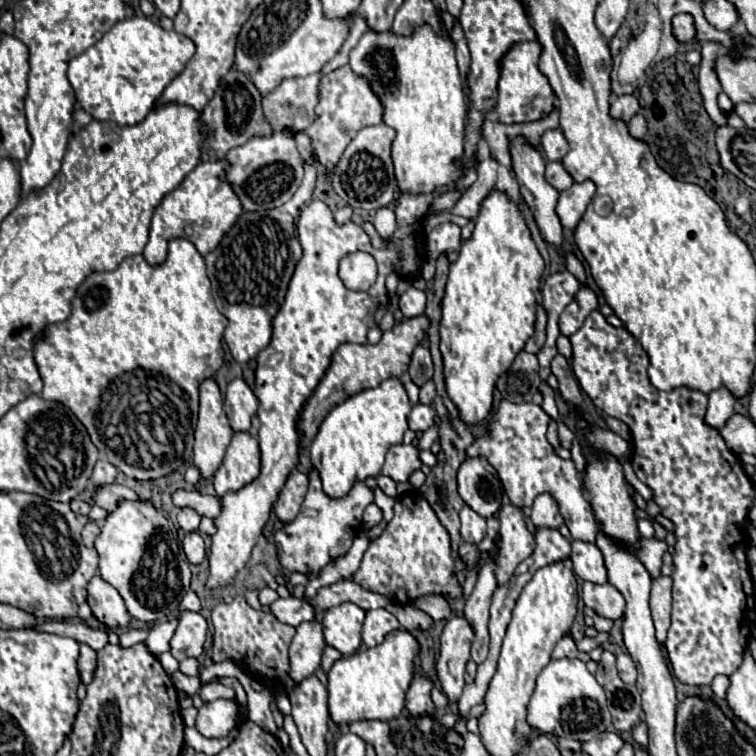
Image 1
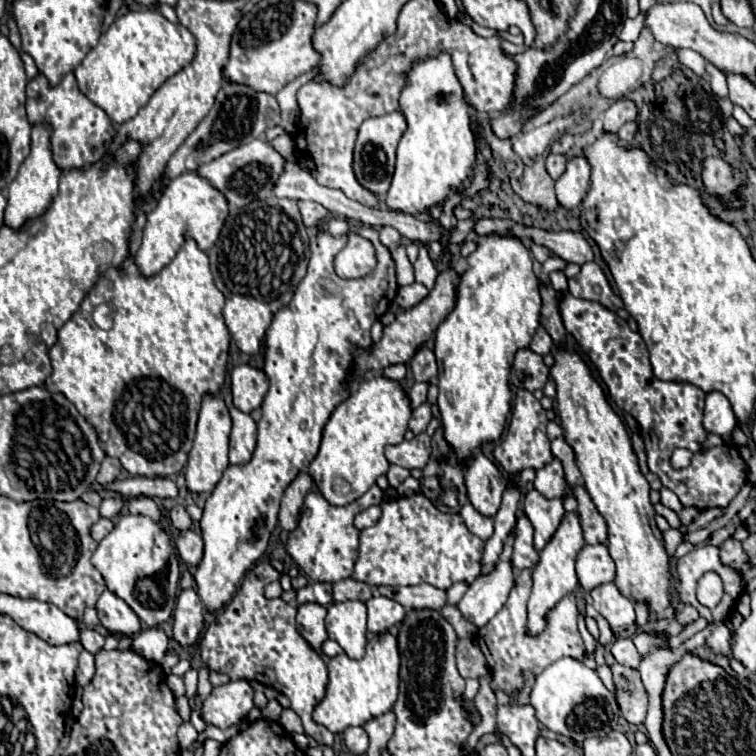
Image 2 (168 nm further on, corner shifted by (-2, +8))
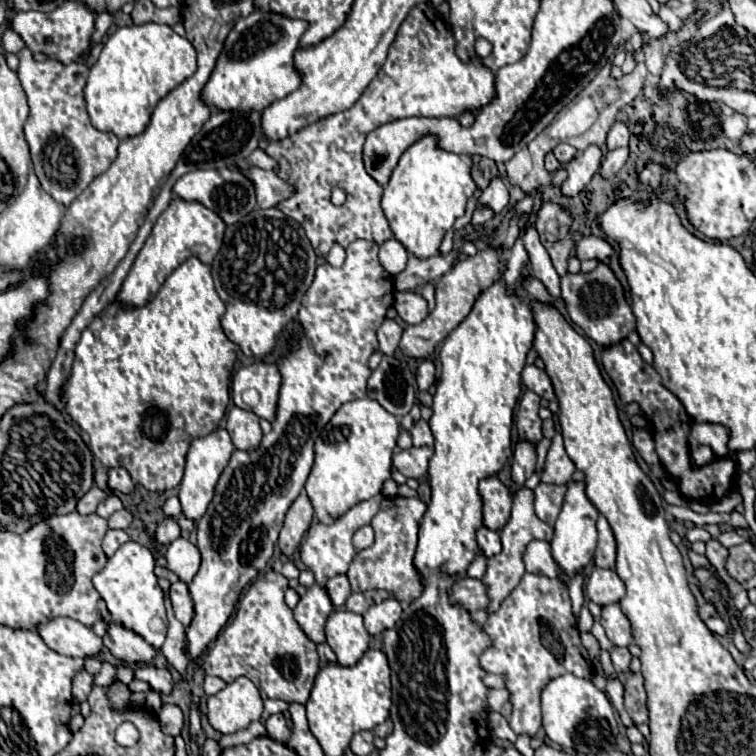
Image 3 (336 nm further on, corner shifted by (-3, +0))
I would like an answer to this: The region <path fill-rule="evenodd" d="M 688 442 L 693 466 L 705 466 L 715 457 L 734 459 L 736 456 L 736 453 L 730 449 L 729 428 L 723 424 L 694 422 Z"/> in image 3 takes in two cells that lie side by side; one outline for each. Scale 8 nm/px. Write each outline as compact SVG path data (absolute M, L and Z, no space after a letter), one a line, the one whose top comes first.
M694 422L689 435L691 448L705 445L711 448L718 458L729 457L734 459L735 452L730 449L729 428L723 424L709 422Z
M700 445L690 449L689 456L691 456L691 461L693 466L705 466L711 462L715 456L714 452L705 445Z

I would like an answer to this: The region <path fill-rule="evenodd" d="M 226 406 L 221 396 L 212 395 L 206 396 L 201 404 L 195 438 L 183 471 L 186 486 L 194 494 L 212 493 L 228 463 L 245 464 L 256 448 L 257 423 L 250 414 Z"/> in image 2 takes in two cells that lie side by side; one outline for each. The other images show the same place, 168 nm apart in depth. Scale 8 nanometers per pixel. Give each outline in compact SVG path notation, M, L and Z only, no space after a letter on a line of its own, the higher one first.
M212 395L206 396L201 404L195 438L183 471L186 486L194 494L212 493L228 466L232 420L229 409L226 406L221 396Z
M229 408L232 429L229 437L229 463L245 464L252 457L256 448L257 423L250 414L245 414L238 408Z

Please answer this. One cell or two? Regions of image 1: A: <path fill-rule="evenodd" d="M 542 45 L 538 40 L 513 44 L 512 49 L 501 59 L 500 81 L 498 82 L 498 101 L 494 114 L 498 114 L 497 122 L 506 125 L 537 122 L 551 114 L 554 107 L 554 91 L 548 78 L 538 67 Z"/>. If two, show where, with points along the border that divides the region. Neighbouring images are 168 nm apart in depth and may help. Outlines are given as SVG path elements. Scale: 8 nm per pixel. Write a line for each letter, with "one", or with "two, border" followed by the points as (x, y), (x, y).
A: one

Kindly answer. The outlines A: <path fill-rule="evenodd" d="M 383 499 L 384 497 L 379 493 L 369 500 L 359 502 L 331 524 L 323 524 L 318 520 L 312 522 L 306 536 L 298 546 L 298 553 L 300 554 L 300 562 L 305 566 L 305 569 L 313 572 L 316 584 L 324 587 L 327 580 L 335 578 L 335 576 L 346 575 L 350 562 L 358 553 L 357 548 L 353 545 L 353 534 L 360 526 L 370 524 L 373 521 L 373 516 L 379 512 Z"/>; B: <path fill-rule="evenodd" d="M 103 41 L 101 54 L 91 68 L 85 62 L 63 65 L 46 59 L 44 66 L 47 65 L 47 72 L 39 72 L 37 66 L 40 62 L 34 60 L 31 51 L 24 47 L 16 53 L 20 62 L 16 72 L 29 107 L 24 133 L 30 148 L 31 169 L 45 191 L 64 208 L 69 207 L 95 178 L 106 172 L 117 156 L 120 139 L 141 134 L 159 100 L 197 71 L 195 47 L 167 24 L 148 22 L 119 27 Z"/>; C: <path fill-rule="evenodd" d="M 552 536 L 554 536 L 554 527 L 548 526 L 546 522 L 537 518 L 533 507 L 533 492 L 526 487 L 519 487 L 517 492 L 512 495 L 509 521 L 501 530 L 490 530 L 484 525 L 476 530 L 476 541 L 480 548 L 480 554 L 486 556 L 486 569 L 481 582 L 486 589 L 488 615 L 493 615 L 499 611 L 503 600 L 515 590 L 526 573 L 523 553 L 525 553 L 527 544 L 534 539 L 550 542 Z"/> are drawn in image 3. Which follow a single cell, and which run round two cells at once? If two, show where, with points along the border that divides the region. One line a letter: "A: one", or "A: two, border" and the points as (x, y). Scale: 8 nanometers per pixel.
A: one
B: two, border (90, 68), (83, 89), (83, 99), (89, 120), (99, 129), (112, 131), (120, 138)
C: two, border (498, 531), (501, 549), (496, 554), (486, 557)

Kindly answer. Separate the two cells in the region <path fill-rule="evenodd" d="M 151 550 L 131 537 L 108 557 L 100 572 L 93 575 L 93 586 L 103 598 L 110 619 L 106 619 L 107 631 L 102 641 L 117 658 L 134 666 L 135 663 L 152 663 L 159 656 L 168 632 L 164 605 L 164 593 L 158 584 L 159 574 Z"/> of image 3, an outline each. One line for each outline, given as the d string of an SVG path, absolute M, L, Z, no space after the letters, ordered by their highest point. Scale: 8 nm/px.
M131 537L113 556L108 557L104 568L93 575L92 581L111 619L137 632L159 652L167 637L168 621L164 593L158 584L159 574L155 571L158 572L158 569L151 550Z
M111 618L106 619L106 625L107 631L102 641L115 658L132 666L135 663L155 662L156 659L153 659L153 656L159 656L159 652L137 632Z

